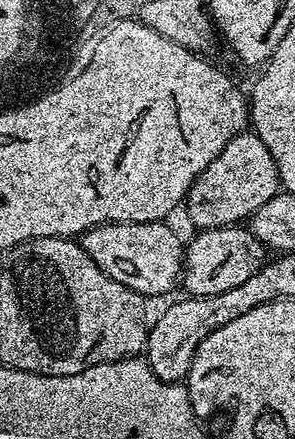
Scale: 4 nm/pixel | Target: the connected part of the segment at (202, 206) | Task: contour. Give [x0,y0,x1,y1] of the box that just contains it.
[184,131,279,231]

